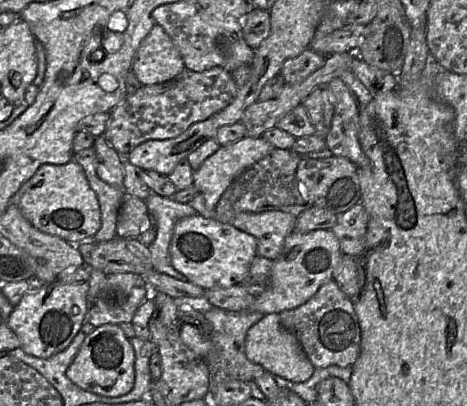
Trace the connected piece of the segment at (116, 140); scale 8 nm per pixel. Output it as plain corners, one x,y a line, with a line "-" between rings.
221,67
196,72
184,69
173,79
141,86
126,97
110,113
103,137
120,154
127,155
148,140
175,138
192,124
208,119
226,108
236,97
239,87
232,75

